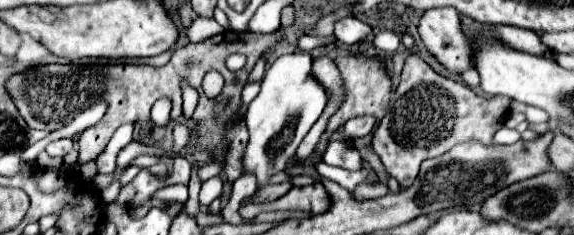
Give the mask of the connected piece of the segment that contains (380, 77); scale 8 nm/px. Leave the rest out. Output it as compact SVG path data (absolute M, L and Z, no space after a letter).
M365 54L339 56L335 62L337 62L341 74L343 74L343 80L345 80L347 100L345 100L343 106L331 116L331 120L329 120L329 124L327 124L327 130L325 130L325 134L321 136L321 142L319 142L317 148L315 148L315 154L317 154L317 156L323 154L327 142L329 142L329 136L331 136L339 126L343 126L349 118L363 116L363 114L371 114L371 116L375 116L377 120L381 120L381 118L387 114L387 110L389 110L389 100L391 100L391 76L389 76L389 72L387 72L387 68L385 68L383 62L371 60L371 58L365 56Z

